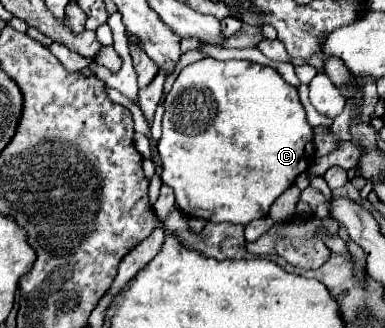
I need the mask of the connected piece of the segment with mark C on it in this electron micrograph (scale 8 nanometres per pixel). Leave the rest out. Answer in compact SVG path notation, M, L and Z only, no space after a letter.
M203 58L195 64L189 64L187 68L181 70L181 74L177 76L171 92L165 98L165 114L163 114L163 136L157 144L161 160L163 160L163 182L167 186L171 186L175 190L175 198L179 202L179 208L187 214L187 216L195 216L195 218L203 218L209 222L229 222L229 224L249 224L251 220L257 218L265 218L269 214L271 204L289 188L289 184L293 184L293 180L305 172L315 158L315 146L313 146L313 128L307 124L305 118L305 110L299 102L299 94L297 88L289 86L273 68L263 66L249 60L227 60L227 62L219 62L215 58Z

